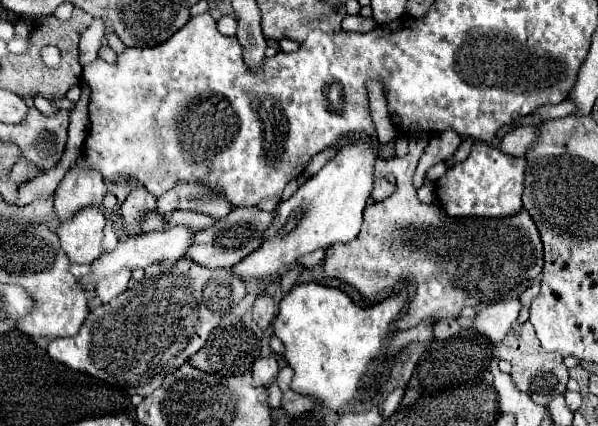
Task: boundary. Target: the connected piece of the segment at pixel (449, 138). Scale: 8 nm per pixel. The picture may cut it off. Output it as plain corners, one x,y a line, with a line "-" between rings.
446,129
442,133
436,133
436,135
430,137
430,141
428,141
428,145
426,145
422,157
420,157
420,165
416,169
416,175
414,175
414,187
416,189
424,185
426,167
450,159
456,153
460,141
462,141
462,137
454,129

